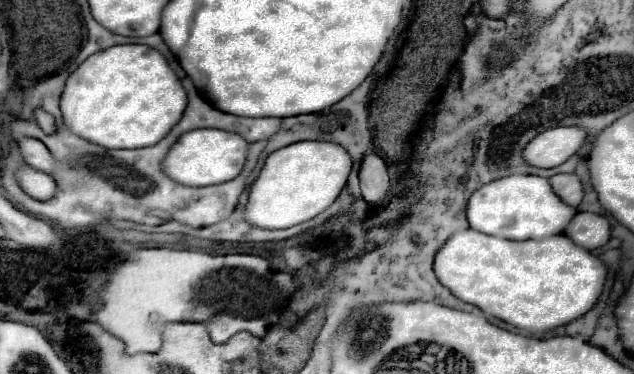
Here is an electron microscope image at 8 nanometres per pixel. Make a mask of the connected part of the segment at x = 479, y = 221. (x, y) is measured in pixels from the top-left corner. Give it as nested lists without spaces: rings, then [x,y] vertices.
[[[528,174],[506,176],[484,184],[478,192],[474,192],[466,208],[470,228],[508,240],[542,240],[564,234],[576,214],[578,210],[574,206],[564,204],[562,198],[554,194],[548,178]]]

